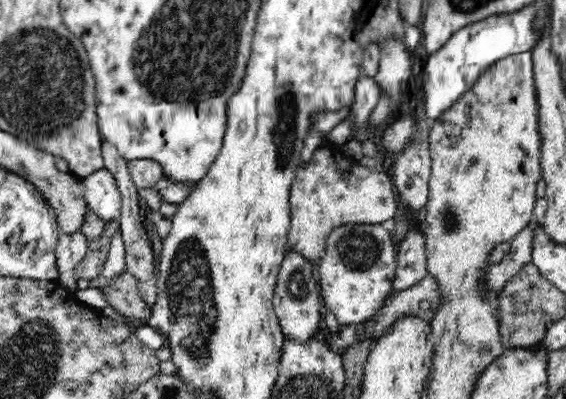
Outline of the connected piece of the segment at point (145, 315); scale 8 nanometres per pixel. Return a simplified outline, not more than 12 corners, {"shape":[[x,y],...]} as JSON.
{"shape":[[125,271],[100,289],[119,313],[147,324],[152,307]]}

